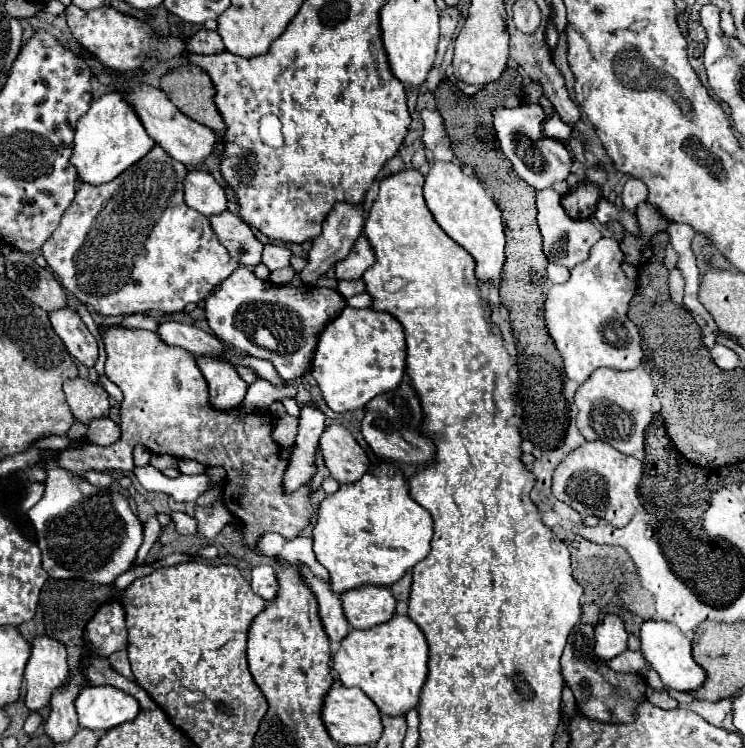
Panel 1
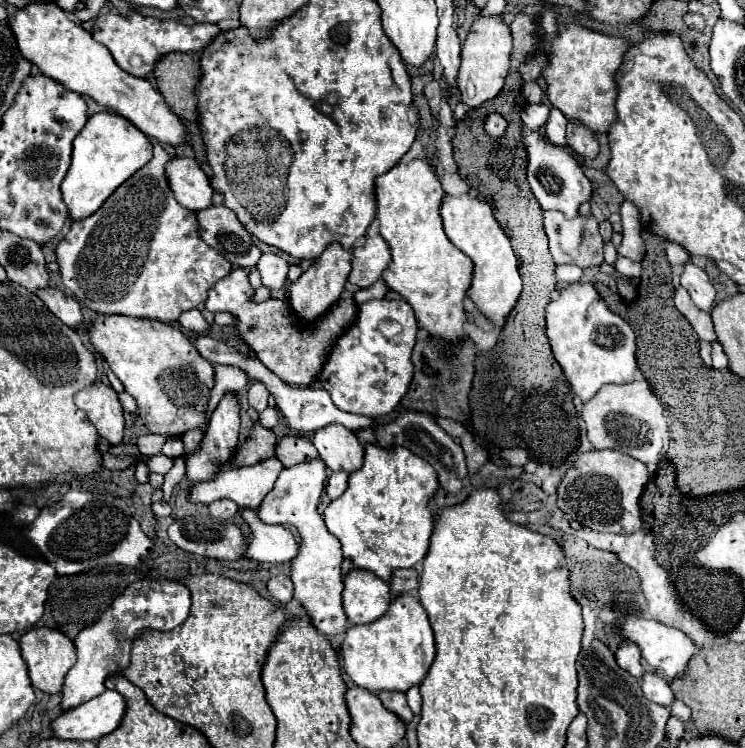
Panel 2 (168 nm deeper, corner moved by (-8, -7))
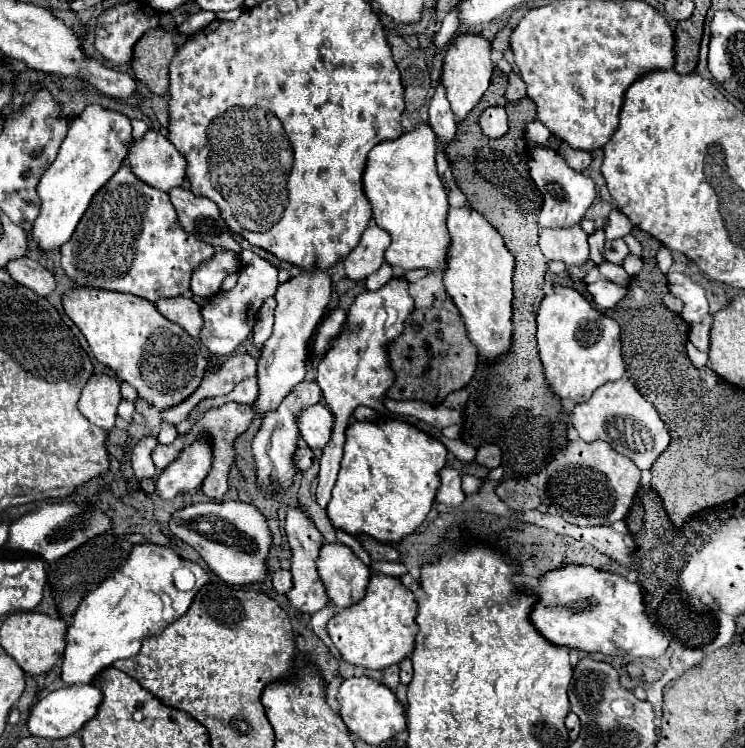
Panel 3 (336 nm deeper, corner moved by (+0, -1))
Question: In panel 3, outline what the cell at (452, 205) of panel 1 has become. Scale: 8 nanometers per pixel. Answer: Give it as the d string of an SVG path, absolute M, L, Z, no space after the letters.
M466 204L450 208L446 228L452 238L450 258L444 268L446 292L462 314L470 340L484 360L494 360L508 352L512 338L512 272L514 258L504 246L498 230Z

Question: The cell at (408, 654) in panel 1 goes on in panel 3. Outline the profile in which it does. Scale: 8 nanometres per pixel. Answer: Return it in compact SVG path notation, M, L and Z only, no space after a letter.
M372 574L366 596L356 606L340 610L328 622L328 634L338 648L344 662L366 668L384 670L392 664L400 664L414 650L418 624L416 624L418 604L414 594L400 584L400 580L384 574Z

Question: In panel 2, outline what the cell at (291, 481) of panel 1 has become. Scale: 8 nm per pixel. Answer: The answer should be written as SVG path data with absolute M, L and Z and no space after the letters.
M320 458L284 468L268 496L258 508L258 516L266 524L292 524L300 532L300 550L292 560L292 584L294 598L310 616L310 622L326 636L344 634L346 614L342 610L342 552L340 542L332 536L324 524L324 518L318 514L320 494L326 482L326 468Z

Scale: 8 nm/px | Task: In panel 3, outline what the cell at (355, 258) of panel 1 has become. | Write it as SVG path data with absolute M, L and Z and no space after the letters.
M376 224L368 226L358 246L344 258L344 270L350 280L364 280L384 264L384 250L390 246L390 236Z

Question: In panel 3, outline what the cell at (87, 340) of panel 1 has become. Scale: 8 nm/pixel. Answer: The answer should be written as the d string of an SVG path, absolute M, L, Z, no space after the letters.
M20 258L20 260L12 260L6 270L10 272L10 276L30 288L32 292L36 292L42 298L48 298L54 290L56 290L56 278L52 276L50 270L46 270L44 266L40 266L38 262L30 260L30 258Z

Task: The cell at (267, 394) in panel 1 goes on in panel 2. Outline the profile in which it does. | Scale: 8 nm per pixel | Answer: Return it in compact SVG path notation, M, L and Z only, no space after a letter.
M254 382L252 388L248 390L248 403L256 411L262 411L268 406L268 390L264 388L262 382Z

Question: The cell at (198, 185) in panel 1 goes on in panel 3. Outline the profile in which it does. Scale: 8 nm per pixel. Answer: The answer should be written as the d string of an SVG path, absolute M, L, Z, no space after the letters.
M148 130L140 142L132 142L126 162L142 182L162 192L170 192L186 180L184 156L154 130Z

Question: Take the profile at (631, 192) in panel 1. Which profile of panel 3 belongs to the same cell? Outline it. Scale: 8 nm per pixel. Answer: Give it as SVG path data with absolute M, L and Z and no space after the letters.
M556 286L552 294L542 298L536 322L544 374L558 398L570 398L576 404L586 402L598 386L626 374L626 364L620 352L618 322L596 310L578 290Z

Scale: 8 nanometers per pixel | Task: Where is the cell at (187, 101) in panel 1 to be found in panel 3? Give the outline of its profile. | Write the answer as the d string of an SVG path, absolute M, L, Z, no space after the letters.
M162 28L146 32L134 48L132 69L137 81L150 90L168 90L168 62L186 42L186 36Z

